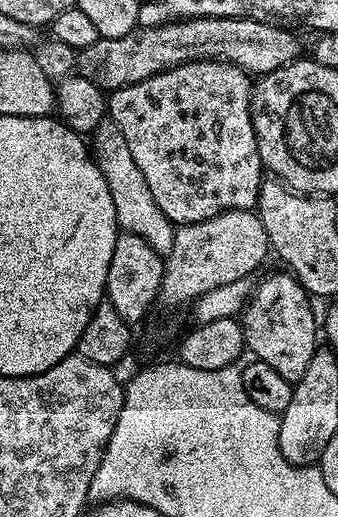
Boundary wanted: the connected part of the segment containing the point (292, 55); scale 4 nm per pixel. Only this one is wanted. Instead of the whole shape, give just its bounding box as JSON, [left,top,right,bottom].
[75,17,302,93]

